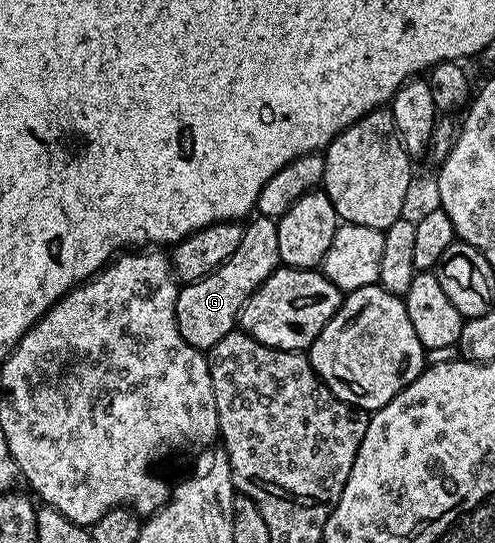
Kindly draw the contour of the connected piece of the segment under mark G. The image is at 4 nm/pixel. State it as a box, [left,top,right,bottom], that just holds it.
[175,217,281,352]

